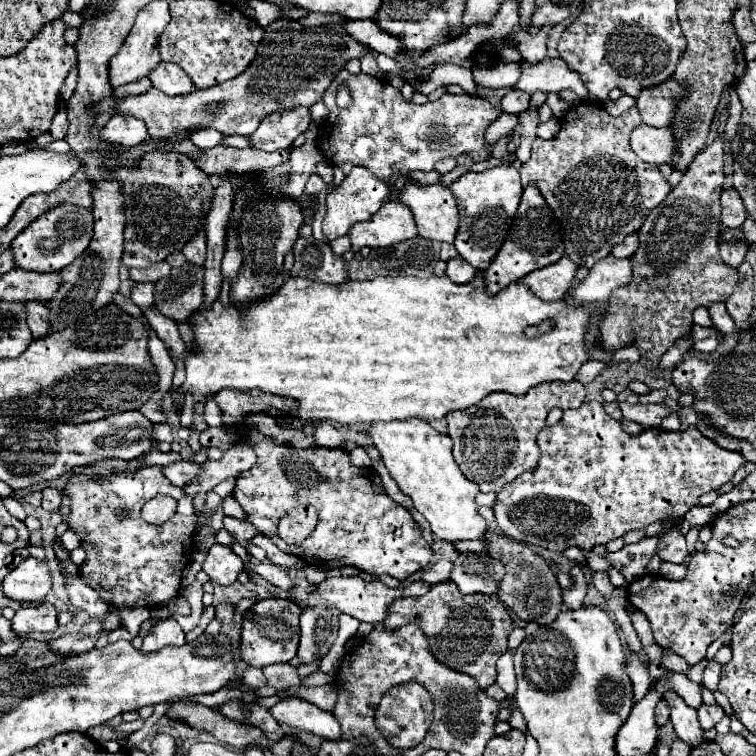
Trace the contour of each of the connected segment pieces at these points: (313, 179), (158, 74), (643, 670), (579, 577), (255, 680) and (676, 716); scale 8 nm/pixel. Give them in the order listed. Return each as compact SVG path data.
M311 175L309 181L307 181L307 185L305 185L305 193L307 195L319 195L323 189L325 189L323 179L319 175Z
M161 61L149 73L149 79L151 79L153 87L163 91L165 95L185 95L185 93L195 91L195 85L191 85L191 79L187 77L187 73L175 63Z
M627 653L627 671L629 677L633 681L633 693L635 693L635 701L641 701L643 695L647 695L649 691L649 669L637 659L635 653Z
M579 564L571 569L570 575L573 579L573 587L562 592L562 600L568 610L575 610L583 605L587 592L587 581Z
M249 667L249 669L243 673L243 681L245 681L247 685L251 685L253 689L265 687L265 683L267 683L263 671L261 671L261 669L255 669L255 667Z
M665 691L661 695L661 699L669 705L671 711L671 725L677 733L679 739L683 739L685 743L689 743L691 747L699 745L703 741L703 729L699 729L699 721L697 721L697 711L693 707L689 707L675 691Z

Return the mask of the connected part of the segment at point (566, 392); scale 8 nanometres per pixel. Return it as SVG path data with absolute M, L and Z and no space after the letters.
M553 381L547 385L537 385L535 389L531 389L527 395L523 397L511 397L507 393L493 393L487 395L485 399L481 399L479 403L471 405L469 409L463 411L455 411L447 415L447 423L449 423L449 437L453 439L453 457L459 465L459 469L465 473L465 477L473 483L479 485L479 489L483 493L499 493L499 489L503 485L507 485L509 481L513 481L517 475L525 473L525 471L535 471L537 463L539 463L539 447L537 447L537 435L539 431L545 427L545 417L553 407L561 407L561 409L573 409L579 407L585 401L585 389L579 381L573 383L561 383L561 381Z

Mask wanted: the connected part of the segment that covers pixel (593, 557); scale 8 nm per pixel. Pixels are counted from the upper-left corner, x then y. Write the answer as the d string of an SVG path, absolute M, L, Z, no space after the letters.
M581 550L583 554L587 556L586 562L587 565L593 570L593 571L608 571L613 566L605 557L594 554L592 551L585 552Z

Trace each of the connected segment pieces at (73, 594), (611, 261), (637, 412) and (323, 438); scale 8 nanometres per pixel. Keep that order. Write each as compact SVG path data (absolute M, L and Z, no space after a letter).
M71 581L71 585L67 585L67 593L69 593L69 599L71 599L71 605L73 607L79 607L79 609L86 611L92 616L100 616L109 612L109 605L99 599L99 593L93 591L93 589L83 581Z
M607 255L603 261L597 261L589 275L573 287L573 301L577 305L587 303L603 303L609 299L611 291L627 285L633 279L631 259L619 259Z
M627 401L619 403L621 413L625 419L631 419L635 423L639 423L641 427L649 429L649 427L659 427L661 419L671 413L671 409L667 405L657 405L657 403L649 403L649 405L629 405Z
M323 421L317 425L315 429L315 437L319 439L321 447L343 447L345 441L341 437L341 433L335 429L335 425L331 425L329 421Z

